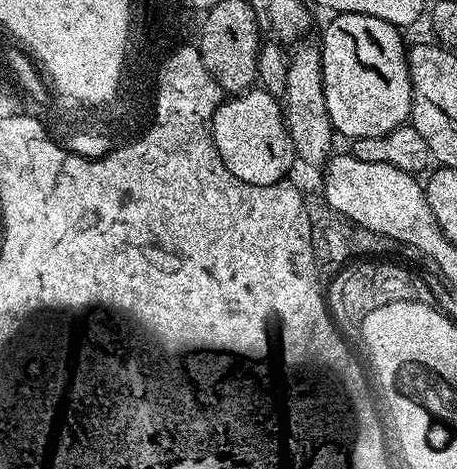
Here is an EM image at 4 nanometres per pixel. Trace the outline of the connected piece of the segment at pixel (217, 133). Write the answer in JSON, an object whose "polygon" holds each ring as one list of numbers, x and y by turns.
{"polygon":[[261,89,231,94,229,97,223,98,222,104,214,110,210,128,214,134,214,144,218,155,224,161,224,165,233,175,240,177,240,181,248,181,248,185,281,183,289,176,286,174,289,173,290,166,296,163,292,137,290,130,286,128,286,116,279,96,270,95]]}

